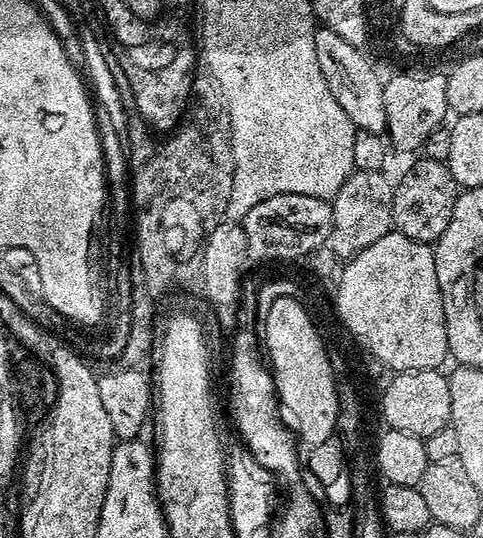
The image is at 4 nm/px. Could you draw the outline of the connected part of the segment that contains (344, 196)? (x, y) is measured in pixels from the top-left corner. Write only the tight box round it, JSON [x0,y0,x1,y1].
[328,170,393,261]

